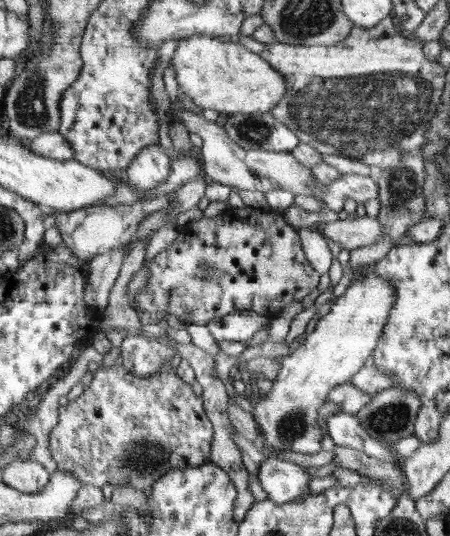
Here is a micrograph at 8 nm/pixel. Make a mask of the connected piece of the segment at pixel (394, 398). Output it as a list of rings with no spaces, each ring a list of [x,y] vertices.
[[[394,387],[373,396],[371,405],[355,414],[373,439],[391,444],[415,435],[415,422],[424,406],[418,394]]]

